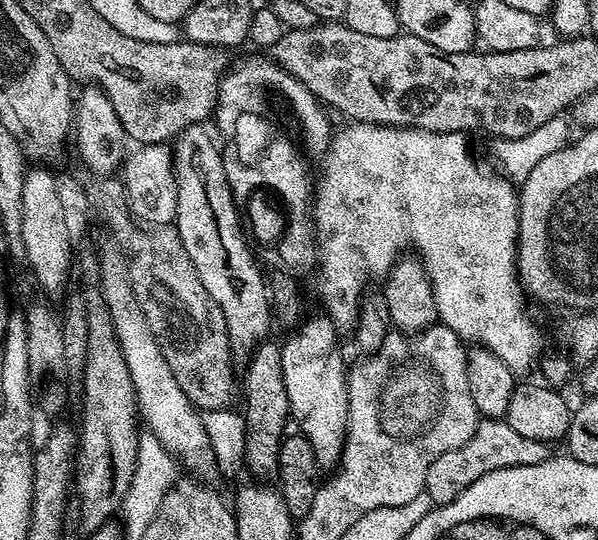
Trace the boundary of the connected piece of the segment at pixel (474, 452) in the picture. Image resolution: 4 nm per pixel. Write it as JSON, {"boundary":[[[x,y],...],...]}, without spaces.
{"boundary":[[[487,418],[478,421],[475,432],[467,444],[455,448],[451,452],[443,452],[431,468],[427,468],[427,480],[425,481],[425,494],[431,496],[434,506],[446,506],[454,502],[475,480],[487,476],[496,470],[506,470],[516,466],[530,466],[539,464],[550,457],[551,450],[548,445],[539,440],[526,440],[519,436],[515,428],[511,428],[500,418]]]}

